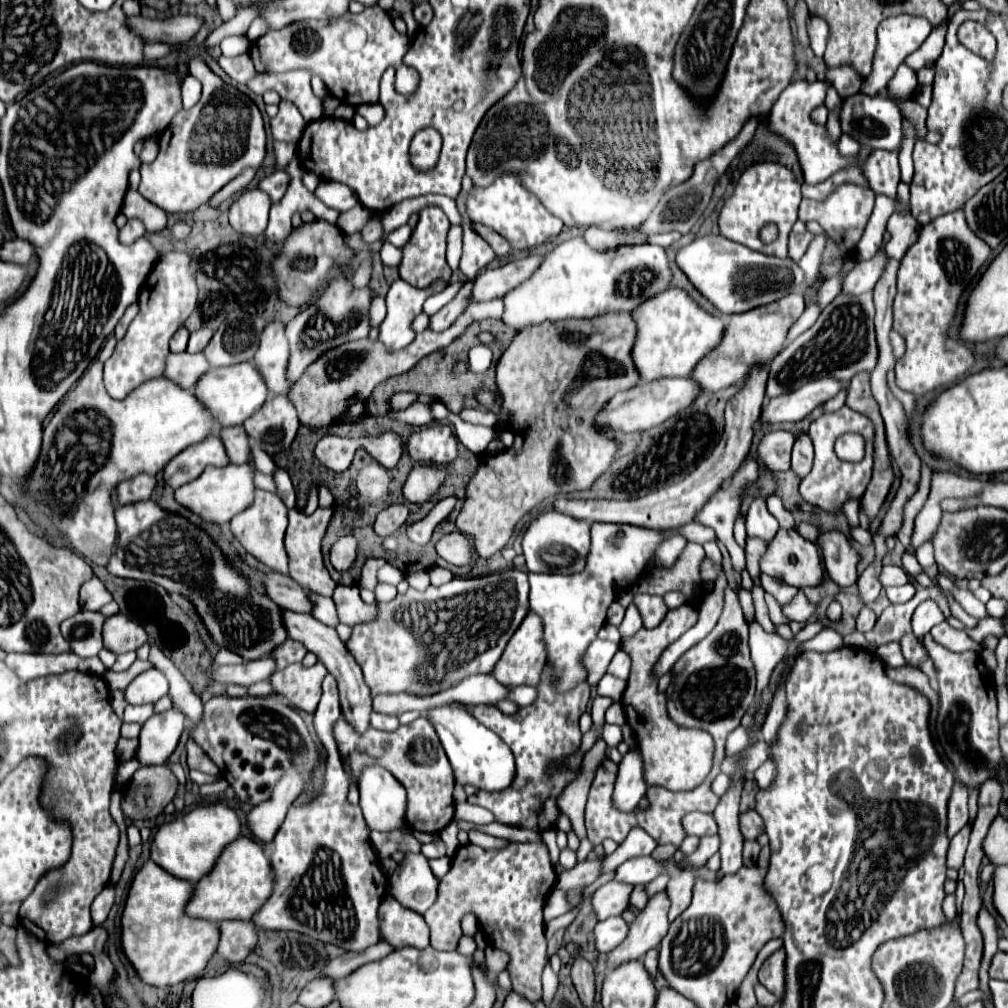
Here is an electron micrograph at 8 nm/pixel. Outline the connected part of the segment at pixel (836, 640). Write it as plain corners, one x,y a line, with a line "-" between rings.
831,628
821,630
814,638
807,640
807,644
809,644
807,650
815,650
815,652
833,652
845,648
841,635

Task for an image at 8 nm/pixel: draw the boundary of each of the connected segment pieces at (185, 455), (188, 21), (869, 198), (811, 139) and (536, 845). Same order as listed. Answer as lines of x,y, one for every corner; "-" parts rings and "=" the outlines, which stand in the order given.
209,436
201,444
193,444
179,452
167,466
165,466
165,482
173,488
179,488
197,476
207,466
227,466
229,456
225,452
223,440
219,436
=
179,14
163,20
149,20
143,16
131,16
129,26
137,30
137,34
145,36
149,42
167,42
167,44
183,44
189,42
205,24
205,18
197,14
=
845,182
841,186
837,186
825,200
811,200
811,198
803,198
801,206
799,206
799,220
803,222
809,222
809,220
815,220
819,222
819,226
837,242
841,244
849,258
853,256
855,252
855,244
859,242
863,230
865,230
865,224
871,216
871,210
873,210
873,202
875,202
875,194
869,192
867,186
859,186
859,184
853,184
853,182
=
825,80
825,82
795,82
791,86
787,86
779,100
773,104
773,112
771,112
771,128
779,134
783,134
789,142
793,142
797,154
799,154
799,164
803,168
803,176
805,176
805,182
809,184
815,184
815,182
823,182
827,180
831,174
839,172
839,170
845,170
849,166
855,166
859,164
857,156
843,156
839,152
839,140
831,140
829,132
827,132
827,126
823,124
817,124
811,120
811,112
825,104
825,96
827,96
827,90
829,90
831,82
=
543,838
525,844
511,842
501,850
485,850
471,842
463,844
453,854
451,870
439,880
437,904
423,916
431,930
431,946
437,950
455,950
461,938
459,922
467,912
473,912
491,946
511,956
507,970
513,992
523,994
531,1002
539,1002
543,996
541,974
549,964
543,936
543,906
553,886
551,858

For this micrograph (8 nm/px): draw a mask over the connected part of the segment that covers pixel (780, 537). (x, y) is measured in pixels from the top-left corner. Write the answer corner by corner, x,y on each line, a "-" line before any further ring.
785,528
773,538
773,544
759,560
759,568
763,574
775,576
795,588
817,586
823,578
815,544
805,540
797,530

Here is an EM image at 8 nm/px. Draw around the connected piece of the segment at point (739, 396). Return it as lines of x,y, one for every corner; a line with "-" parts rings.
753,368
751,376
747,376
745,386
741,392
737,392
725,408
725,432
721,436
721,442
713,450
713,456
705,460
705,464
699,464
685,480
661,488
649,496
643,496
641,500
623,500
623,502
613,502
613,500
565,500
557,498
553,502
555,510
565,512
567,516
589,520
589,522
613,522
613,524
633,524
639,528
677,528
681,524
693,522
697,512
723,488
723,484
737,472
741,466
743,458
747,456
751,448
751,438
753,438
753,426
759,424
761,416
761,406
765,400
765,382
767,382
767,372
769,368

